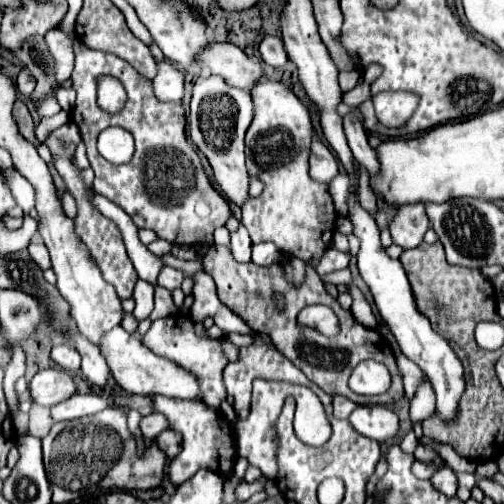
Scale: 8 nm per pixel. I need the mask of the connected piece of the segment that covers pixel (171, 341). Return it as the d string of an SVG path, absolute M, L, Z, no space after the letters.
M186 315L186 319L176 317L176 319L154 321L150 325L148 333L142 337L142 343L150 351L154 351L156 355L162 355L162 357L194 371L198 375L198 383L202 383L202 393L208 397L208 407L214 411L220 411L220 403L226 399L226 387L222 381L222 373L224 373L224 367L228 363L228 357L222 351L220 339L210 339L206 335L198 335L192 319L188 319L188 315Z

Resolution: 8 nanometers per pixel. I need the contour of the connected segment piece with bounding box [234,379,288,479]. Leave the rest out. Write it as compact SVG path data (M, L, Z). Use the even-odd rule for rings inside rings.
M256 379L254 391L252 391L252 413L246 421L236 421L234 431L238 435L238 455L248 459L250 465L258 467L268 479L274 479L276 475L276 463L274 463L274 419L278 417L278 411L282 409L286 395L286 383L270 383Z

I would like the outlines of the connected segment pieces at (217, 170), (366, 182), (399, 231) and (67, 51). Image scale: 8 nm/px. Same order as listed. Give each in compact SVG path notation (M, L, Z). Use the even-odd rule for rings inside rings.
M214 75L196 79L190 99L188 133L194 145L206 155L220 193L226 197L226 201L238 207L242 207L250 199L248 195L250 173L246 169L244 135L252 123L252 115L254 115L254 105L248 91L228 87L224 79L218 79Z
M362 168L359 178L359 197L360 203L364 209L370 211L374 217L378 212L376 196L370 188L370 176L366 169Z
M422 203L402 205L394 223L390 223L390 233L396 245L404 249L414 249L424 241L424 233L428 231L430 221Z
M54 29L54 31L48 31L44 41L48 45L48 51L50 51L52 59L54 59L54 69L56 69L54 91L58 91L62 87L62 83L66 79L70 79L70 73L74 69L74 41L76 41L76 35Z

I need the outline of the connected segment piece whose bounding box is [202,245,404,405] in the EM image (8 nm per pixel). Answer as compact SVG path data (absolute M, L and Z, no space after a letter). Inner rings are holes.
M212 245L208 249L208 253L204 255L202 265L204 265L204 271L216 281L220 301L230 311L234 311L238 317L242 317L252 331L268 335L272 339L274 347L286 359L290 359L310 381L318 383L318 387L322 387L322 391L326 391L328 395L344 395L358 405L390 405L404 395L402 379L398 375L390 343L378 331L368 329L362 323L358 323L350 311L342 309L340 303L324 289L324 283L312 265L306 265L304 281L300 285L292 283L278 263L274 263L270 267L260 267L252 261L250 263L238 263L232 257L230 249L224 245ZM276 295L280 295L284 299L282 307L278 307ZM314 303L328 305L336 313L336 317L340 321L340 333L338 335L326 337L326 335L318 333L316 329L298 323L298 313L304 307L314 305ZM364 359L374 359L374 361L380 361L388 367L388 371L392 375L392 385L390 385L388 393L378 395L378 397L364 397L364 395L356 395L348 387L348 377L350 377L352 369Z

